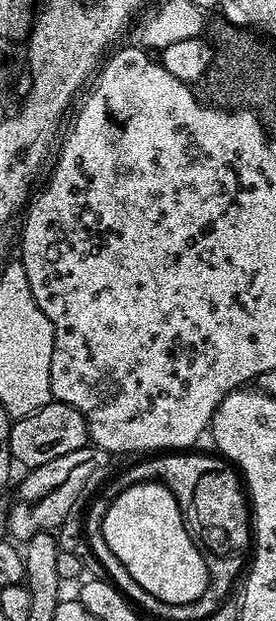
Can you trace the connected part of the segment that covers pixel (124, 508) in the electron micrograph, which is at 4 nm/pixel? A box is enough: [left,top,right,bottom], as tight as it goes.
[98,480,208,602]

